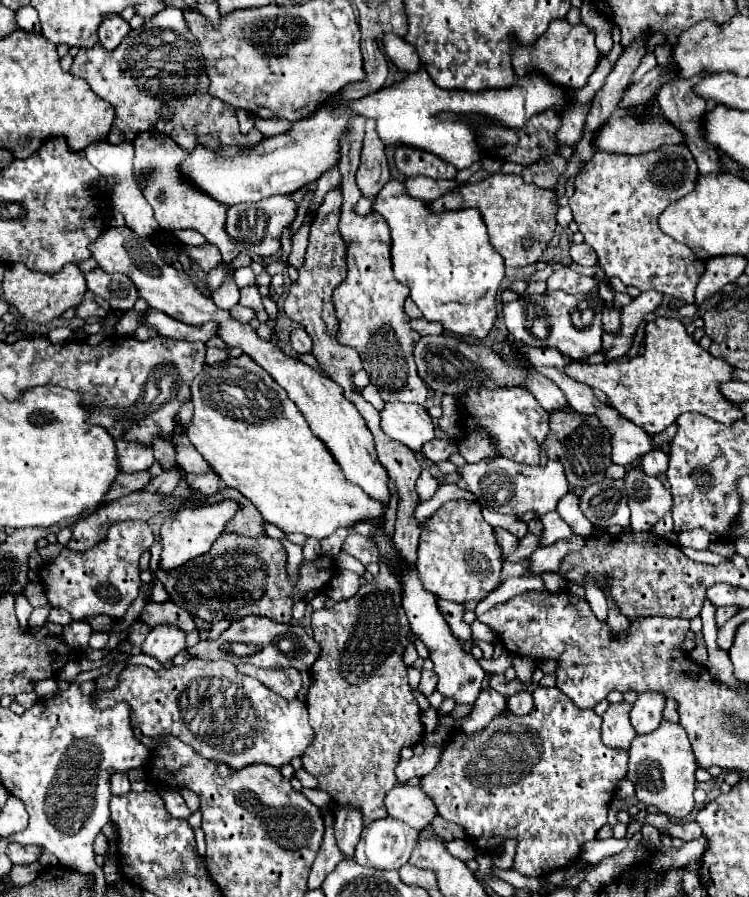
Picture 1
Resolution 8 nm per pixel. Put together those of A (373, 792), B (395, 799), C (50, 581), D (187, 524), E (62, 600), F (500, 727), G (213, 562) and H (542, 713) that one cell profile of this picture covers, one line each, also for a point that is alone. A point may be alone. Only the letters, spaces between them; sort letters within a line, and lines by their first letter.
A
B
C E
D
F H
G

